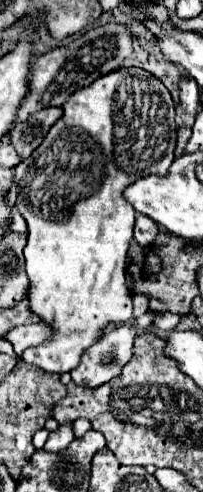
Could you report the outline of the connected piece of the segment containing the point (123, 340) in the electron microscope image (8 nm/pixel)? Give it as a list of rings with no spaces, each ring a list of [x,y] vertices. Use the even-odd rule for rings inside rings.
[[[118,324],[106,332],[98,344],[82,354],[78,368],[74,368],[72,380],[78,386],[98,388],[116,378],[132,358],[132,344],[138,328],[132,324]]]

